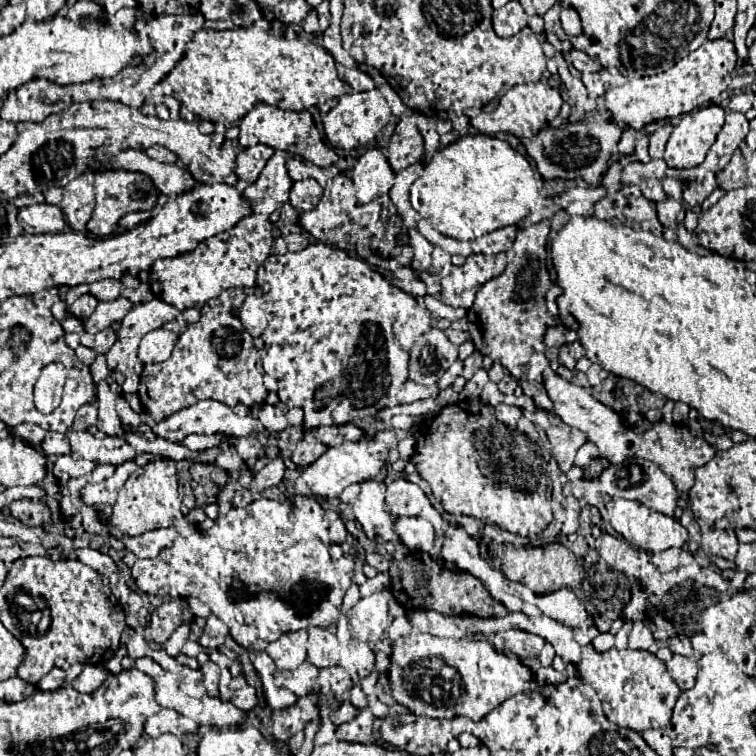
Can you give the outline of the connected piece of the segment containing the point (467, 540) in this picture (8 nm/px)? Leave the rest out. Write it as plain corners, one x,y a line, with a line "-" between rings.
454,524
448,526
440,554
448,564
454,564
464,572
472,572
472,576
476,576
482,584
486,584
488,574
492,572
492,566
480,558
474,540

